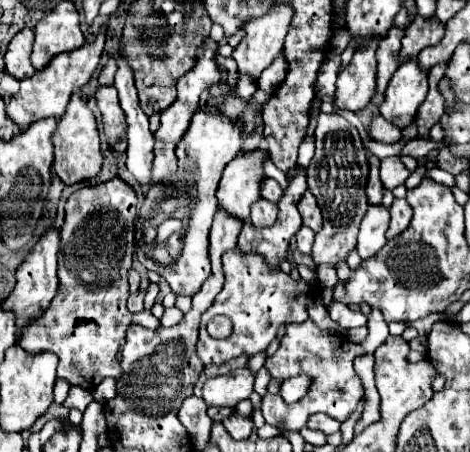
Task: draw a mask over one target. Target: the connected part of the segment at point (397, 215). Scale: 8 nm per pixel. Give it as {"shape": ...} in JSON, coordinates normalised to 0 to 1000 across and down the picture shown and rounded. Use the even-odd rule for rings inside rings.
{"shape":[[[840,440],[828,471],[832,471],[832,493],[828,493],[828,507],[823,507],[823,529],[836,529],[836,524],[845,524],[849,515],[857,515],[866,507],[879,467],[866,454],[862,440]]]}

